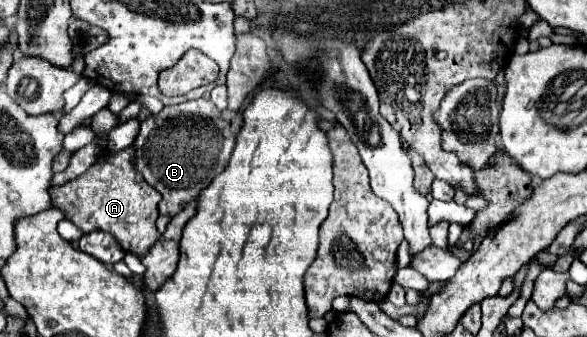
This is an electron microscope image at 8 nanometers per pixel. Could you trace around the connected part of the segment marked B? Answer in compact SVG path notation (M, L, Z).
M208 98L188 100L176 106L166 106L162 112L146 118L142 122L140 134L134 140L134 148L136 148L134 164L136 164L136 170L142 172L144 180L162 194L162 202L158 204L160 214L172 218L174 214L178 214L178 210L184 208L184 204L196 200L200 190L204 190L212 182L212 178L226 168L228 158L234 150L234 142L236 142L236 136L230 128L230 122Z

